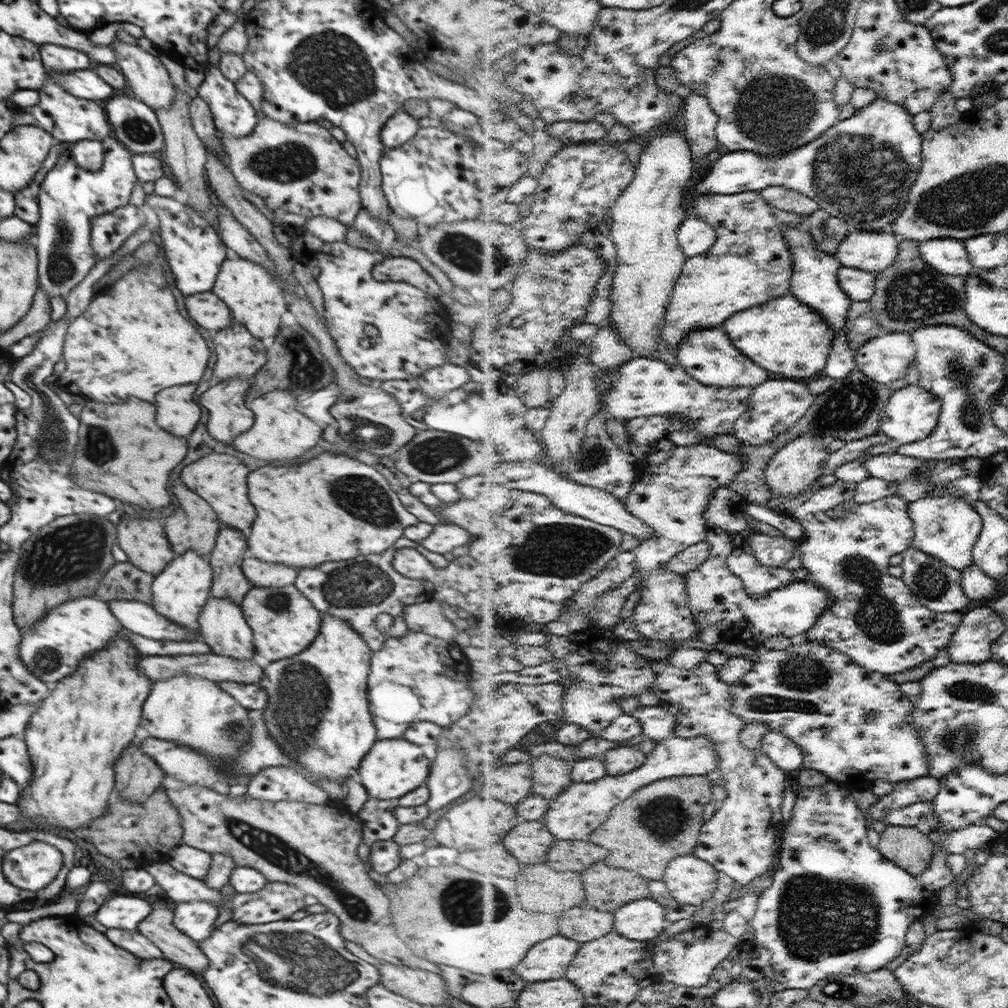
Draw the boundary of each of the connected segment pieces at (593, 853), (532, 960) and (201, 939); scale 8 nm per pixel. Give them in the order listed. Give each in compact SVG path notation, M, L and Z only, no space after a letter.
M556 838L554 848L550 848L547 863L555 871L581 872L606 858L608 858L606 848L594 842L584 842L584 840L573 842Z
M554 936L532 949L516 970L528 982L566 978L582 946L578 940Z
M192 901L173 904L175 928L196 943L204 943L214 932L219 909L209 902Z

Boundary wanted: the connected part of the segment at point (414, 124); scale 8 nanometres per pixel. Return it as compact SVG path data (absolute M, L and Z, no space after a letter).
M398 111L386 121L382 131L380 131L384 151L398 148L400 144L408 142L416 136L419 128L418 119L406 112Z

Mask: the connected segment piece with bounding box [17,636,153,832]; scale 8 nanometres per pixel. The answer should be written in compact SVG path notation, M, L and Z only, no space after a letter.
M118 636L118 638L110 640L110 644L108 644L108 647L104 648L104 650L98 650L96 654L86 656L70 676L66 676L66 678L62 678L62 680L51 685L46 698L38 705L38 708L34 714L32 714L32 718L30 722L26 724L25 728L26 735L24 736L24 740L26 741L30 762L32 762L32 768L34 769L32 769L32 777L30 777L30 781L28 781L28 787L21 791L20 798L17 802L24 819L30 820L32 824L38 824L38 826L48 824L48 826L64 828L64 830L70 830L70 832L74 832L74 830L78 830L78 828L86 829L86 827L90 825L90 822L96 820L96 818L103 821L106 810L108 810L110 792L112 792L112 788L115 786L114 764L116 764L116 760L122 756L122 752L130 746L132 738L134 738L134 732L136 732L136 727L140 725L140 719L142 718L142 707L153 685L152 680L148 678L148 674L142 674L142 670L138 670L138 666L136 666L136 661L138 661L140 657L142 657L142 654L136 654L136 648L134 648L130 642L126 642L124 638Z

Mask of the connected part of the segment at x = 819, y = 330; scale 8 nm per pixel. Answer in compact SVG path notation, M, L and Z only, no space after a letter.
M794 292L782 300L750 308L726 322L728 332L734 336L734 344L742 348L754 362L766 370L782 374L788 379L814 378L829 364L830 354L836 340L834 325L812 306L798 300Z

